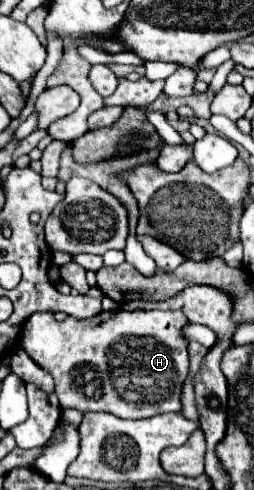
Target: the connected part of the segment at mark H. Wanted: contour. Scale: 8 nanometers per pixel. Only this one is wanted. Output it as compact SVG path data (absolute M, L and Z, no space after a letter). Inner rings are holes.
M118 309L80 321L56 321L52 311L44 311L28 317L22 343L28 357L52 375L60 407L146 419L180 411L180 387L188 375L188 343L180 333L184 323L182 311ZM124 359L130 359L130 395L124 395Z

